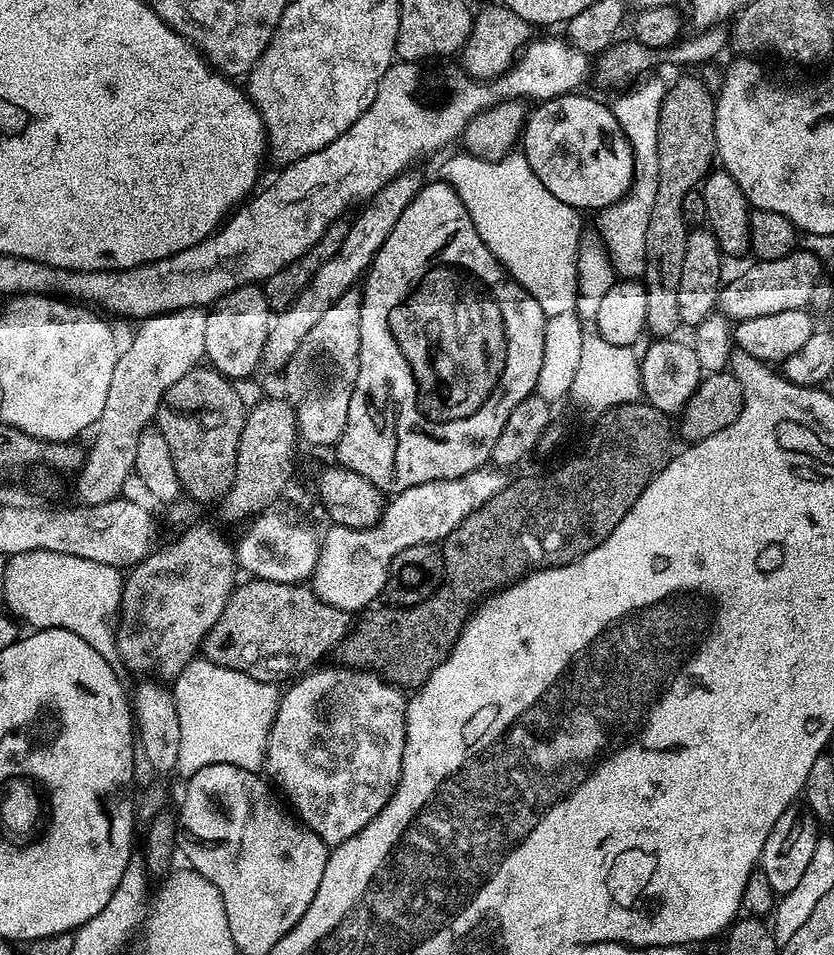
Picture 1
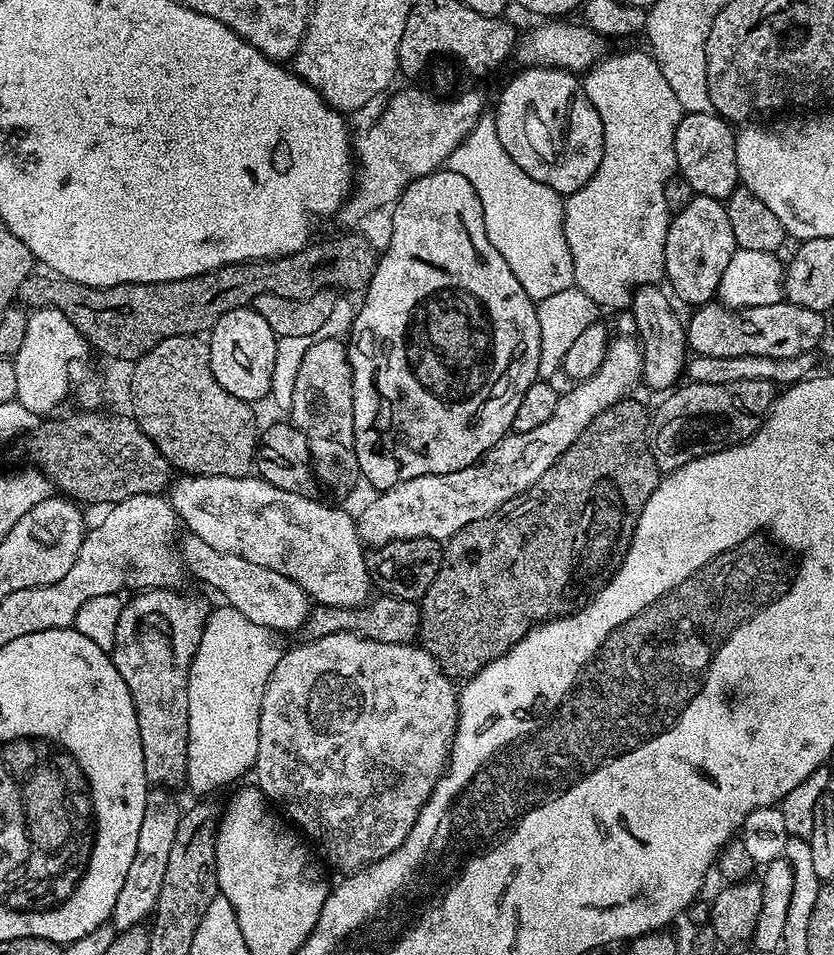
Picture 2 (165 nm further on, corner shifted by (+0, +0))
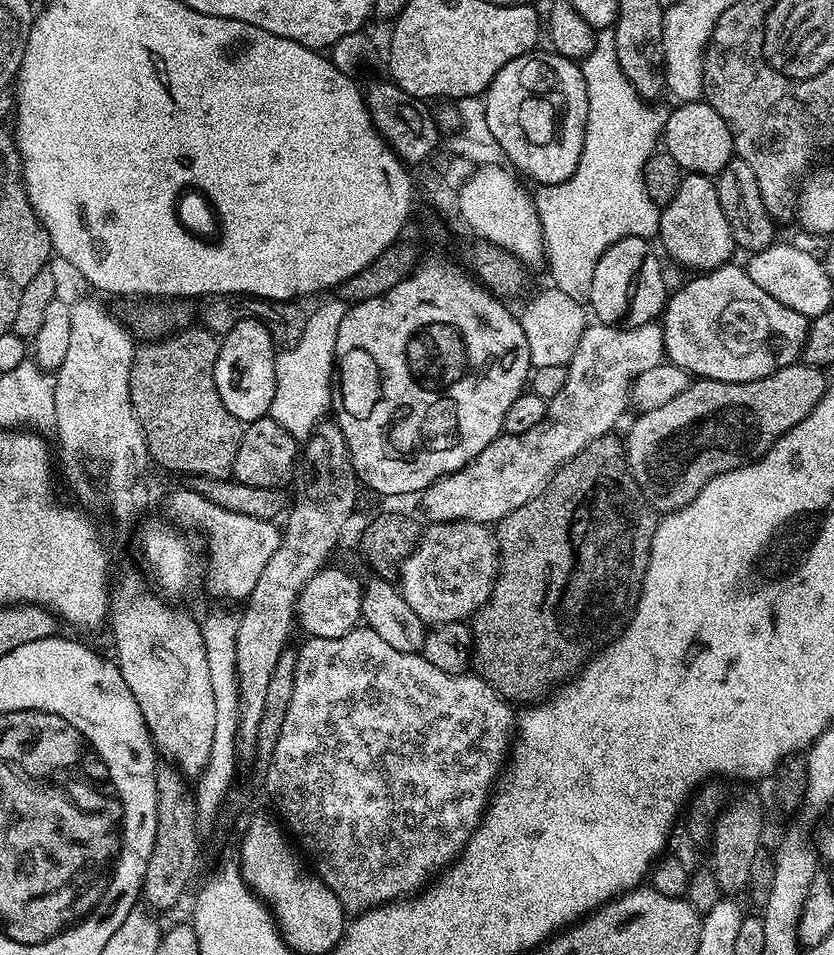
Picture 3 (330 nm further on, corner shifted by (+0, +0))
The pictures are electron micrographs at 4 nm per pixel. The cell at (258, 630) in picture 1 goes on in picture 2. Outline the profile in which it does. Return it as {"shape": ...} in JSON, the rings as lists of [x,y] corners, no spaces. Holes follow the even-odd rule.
{"shape":[[[383,594],[377,595],[360,605],[359,608],[325,608],[316,606],[309,611],[304,621],[303,635],[310,640],[317,640],[330,634],[354,632],[374,642],[387,644],[412,644],[420,631],[420,605],[415,600],[403,600]]]}

